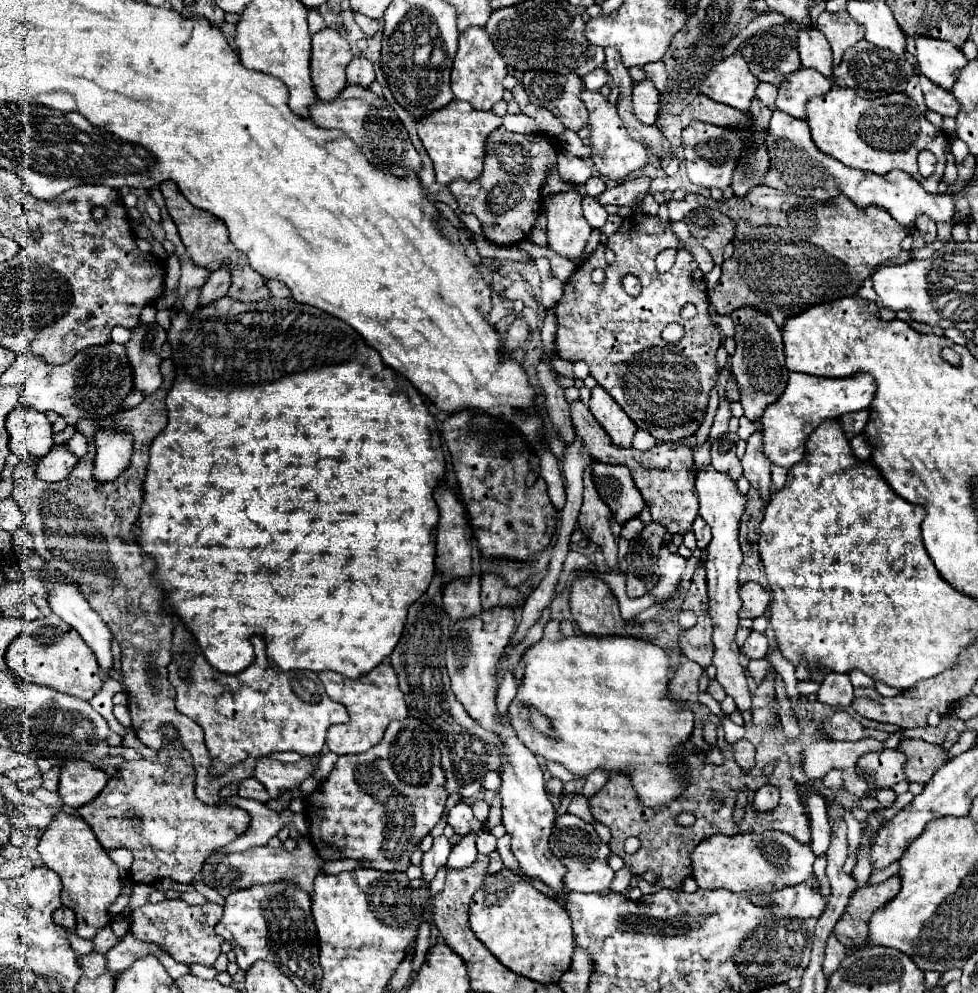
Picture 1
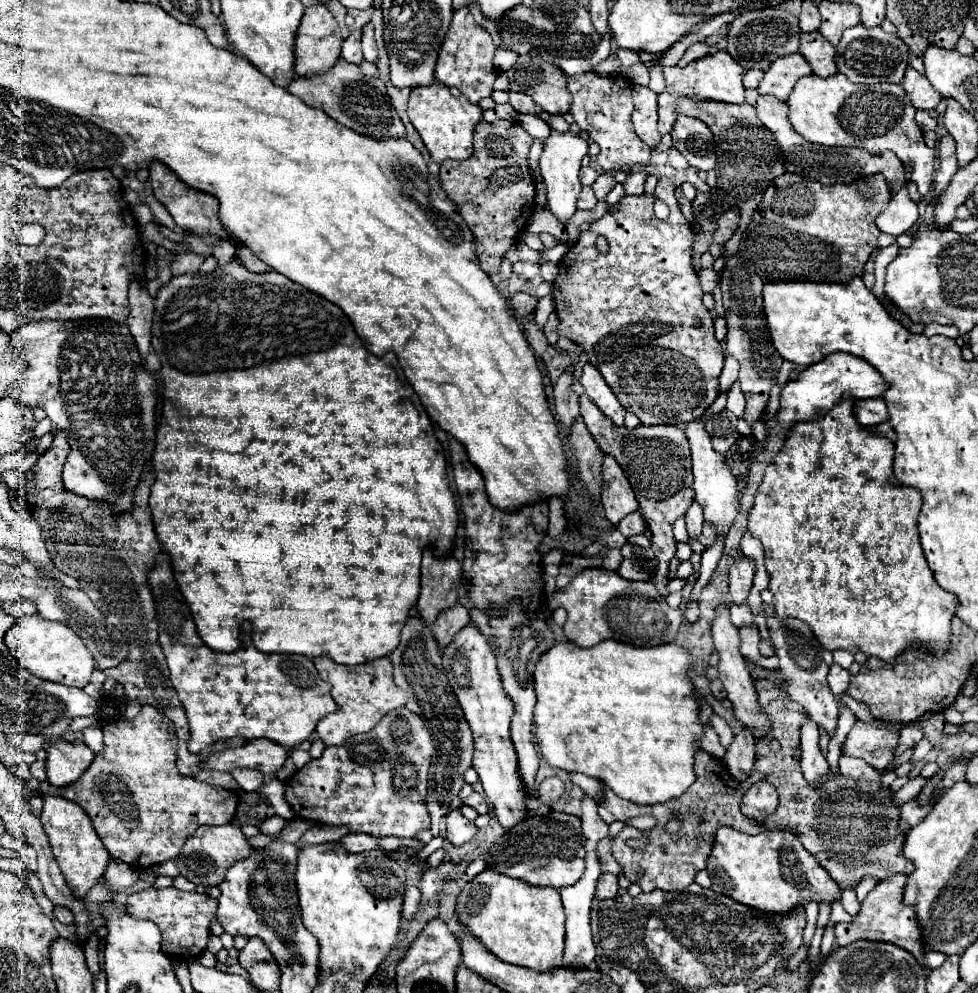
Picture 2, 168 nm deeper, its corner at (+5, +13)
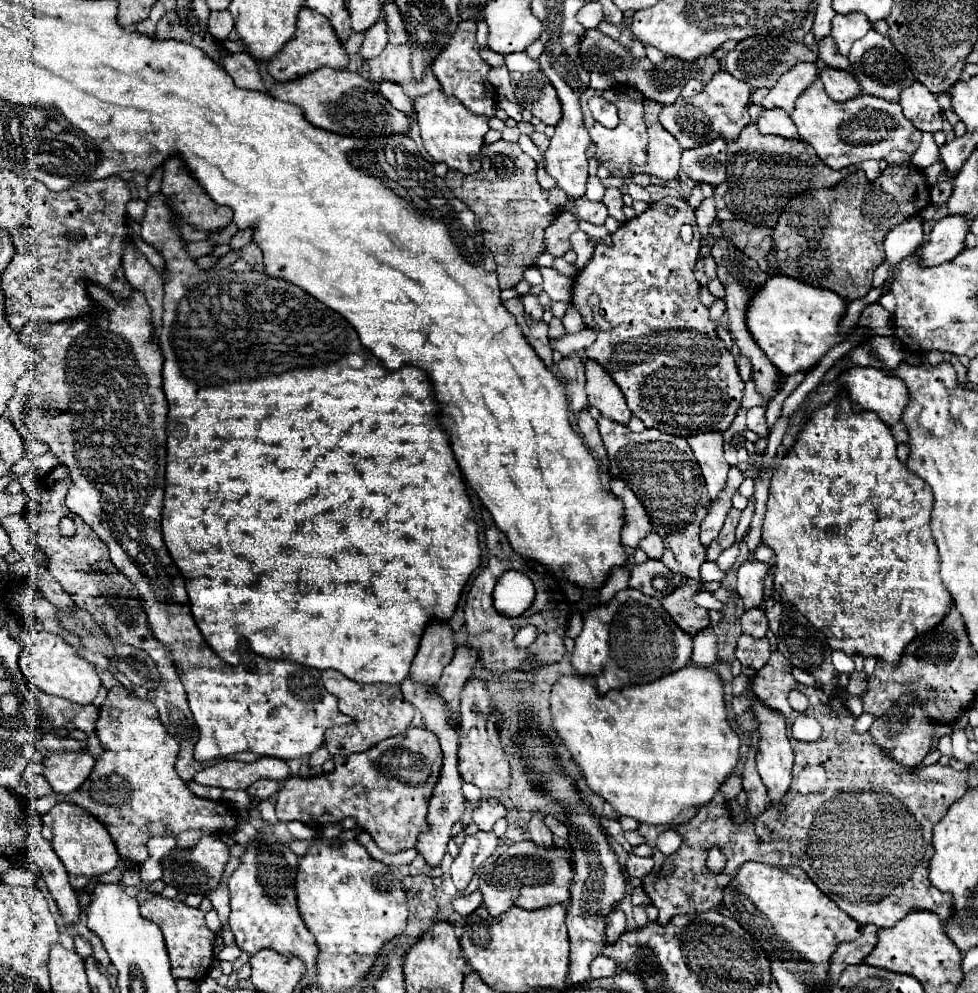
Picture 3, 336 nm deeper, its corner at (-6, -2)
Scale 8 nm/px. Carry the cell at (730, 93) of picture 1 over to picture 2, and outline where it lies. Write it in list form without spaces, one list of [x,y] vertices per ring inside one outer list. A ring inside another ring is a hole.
[[[716,51],[712,55],[706,55],[702,59],[696,59],[688,63],[686,67],[674,65],[674,67],[664,67],[664,81],[666,89],[658,95],[658,129],[660,133],[670,133],[670,127],[676,119],[676,105],[674,105],[674,95],[686,95],[692,99],[714,99],[714,101],[724,101],[724,103],[744,103],[744,77],[746,69],[738,65],[738,61],[732,59],[730,53],[726,51]]]

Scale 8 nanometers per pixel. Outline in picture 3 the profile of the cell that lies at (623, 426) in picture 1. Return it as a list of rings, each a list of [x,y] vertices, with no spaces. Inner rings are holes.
[[[587,360],[587,398],[589,406],[597,408],[605,418],[619,424],[627,424],[631,410],[625,404],[625,396],[619,386],[607,376],[607,370],[595,360]]]

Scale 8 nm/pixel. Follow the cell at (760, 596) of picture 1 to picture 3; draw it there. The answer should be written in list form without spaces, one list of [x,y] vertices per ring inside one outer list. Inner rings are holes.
[[[747,560],[737,570],[737,594],[743,600],[745,610],[763,604],[763,580],[767,576],[769,564],[759,560]]]

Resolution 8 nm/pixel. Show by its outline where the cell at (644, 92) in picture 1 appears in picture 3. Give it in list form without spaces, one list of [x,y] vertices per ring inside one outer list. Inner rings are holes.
[[[645,100],[645,124],[649,132],[649,144],[647,144],[647,164],[643,167],[631,168],[634,175],[649,174],[657,176],[663,182],[669,182],[679,176],[679,158],[683,148],[679,142],[659,124],[659,112],[661,106]]]

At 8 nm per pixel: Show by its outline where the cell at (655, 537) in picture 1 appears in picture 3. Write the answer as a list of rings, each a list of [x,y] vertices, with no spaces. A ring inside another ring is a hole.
[[[647,560],[647,562],[635,564],[631,568],[629,588],[641,590],[647,596],[663,598],[663,596],[667,596],[667,594],[673,592],[671,590],[673,582],[669,582],[669,578],[671,578],[671,572],[669,572],[669,568],[663,566],[661,560]],[[665,576],[667,576],[667,580],[665,580]]]

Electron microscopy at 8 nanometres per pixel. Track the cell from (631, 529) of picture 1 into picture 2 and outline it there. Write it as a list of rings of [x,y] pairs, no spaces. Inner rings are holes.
[[[634,511],[630,515],[626,515],[618,525],[616,529],[624,535],[624,537],[632,537],[632,535],[638,535],[644,531],[644,517],[640,515],[640,511]]]

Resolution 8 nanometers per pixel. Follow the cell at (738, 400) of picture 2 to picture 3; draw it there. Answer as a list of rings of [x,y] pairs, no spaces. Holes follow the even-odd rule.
[[[749,408],[747,410],[747,428],[755,432],[759,438],[769,436],[769,426],[765,420],[765,408]]]

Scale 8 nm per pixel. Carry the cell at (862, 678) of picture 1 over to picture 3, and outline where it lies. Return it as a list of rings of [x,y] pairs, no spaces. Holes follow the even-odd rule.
[[[833,652],[833,664],[839,672],[847,672],[847,674],[853,674],[855,672],[855,664],[851,658],[847,658],[847,654],[843,652]]]

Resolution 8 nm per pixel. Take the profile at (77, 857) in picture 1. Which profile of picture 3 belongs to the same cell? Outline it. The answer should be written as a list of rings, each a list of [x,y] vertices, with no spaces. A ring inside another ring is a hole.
[[[59,802],[51,808],[49,814],[43,816],[43,822],[53,830],[53,850],[67,868],[69,882],[73,888],[85,888],[91,876],[105,874],[117,866],[119,852],[115,848],[111,834],[93,814],[87,814],[83,808],[69,802]]]

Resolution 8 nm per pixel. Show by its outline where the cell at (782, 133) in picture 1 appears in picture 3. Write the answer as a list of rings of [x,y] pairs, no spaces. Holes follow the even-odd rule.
[[[775,108],[775,110],[763,110],[763,114],[757,118],[757,128],[765,136],[767,134],[777,134],[777,136],[791,138],[791,140],[797,138],[793,120],[789,118],[787,112],[783,112],[779,108]]]

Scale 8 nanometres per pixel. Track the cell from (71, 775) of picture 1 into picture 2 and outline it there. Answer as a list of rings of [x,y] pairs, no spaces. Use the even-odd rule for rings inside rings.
[[[50,739],[44,743],[44,749],[48,753],[48,781],[54,787],[64,787],[72,781],[78,781],[78,777],[82,777],[82,773],[88,769],[88,765],[92,765],[92,759],[96,757],[96,753],[82,741]]]

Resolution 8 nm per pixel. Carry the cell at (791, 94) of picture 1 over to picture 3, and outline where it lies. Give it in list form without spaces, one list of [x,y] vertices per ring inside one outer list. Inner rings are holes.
[[[799,62],[795,68],[785,72],[779,82],[763,98],[763,108],[783,108],[787,114],[793,112],[799,94],[811,86],[817,78],[817,68],[811,62]]]

